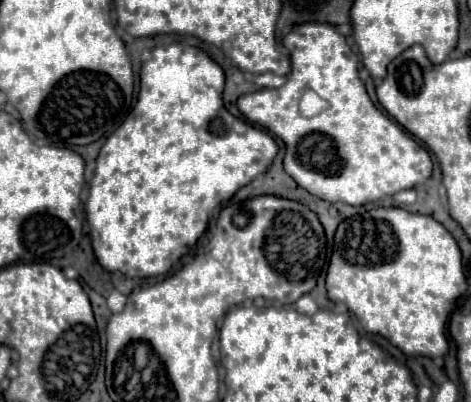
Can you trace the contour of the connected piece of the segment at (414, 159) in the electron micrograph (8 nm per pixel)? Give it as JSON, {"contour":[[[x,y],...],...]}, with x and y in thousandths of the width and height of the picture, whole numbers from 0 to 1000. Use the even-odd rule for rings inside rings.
{"contour":[[[639,60],[622,70],[605,95],[601,109],[609,119],[622,119],[618,129],[618,184],[609,189],[609,204],[597,219],[571,219],[571,224],[546,224],[533,234],[520,234],[507,244],[503,264],[507,274],[541,308],[563,318],[563,294],[567,294],[567,323],[584,338],[592,338],[605,363],[605,428],[652,478],[682,498],[699,502],[732,502],[745,512],[771,512],[788,498],[809,498],[822,488],[834,488],[851,473],[881,468],[890,458],[902,458],[915,443],[919,403],[911,378],[860,323],[830,299],[826,289],[813,289],[805,269],[788,254],[771,199],[762,194],[762,144],[737,109],[737,100],[711,75],[707,60]],[[660,219],[669,224],[686,249],[694,249],[703,264],[660,294],[639,289],[635,279],[635,254],[643,239],[643,224]]]}

